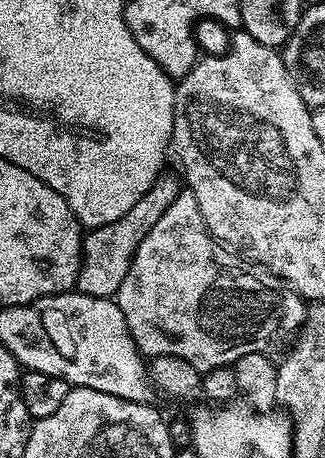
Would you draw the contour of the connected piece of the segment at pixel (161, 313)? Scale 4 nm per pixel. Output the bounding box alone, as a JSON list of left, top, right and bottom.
[116,187,308,371]

